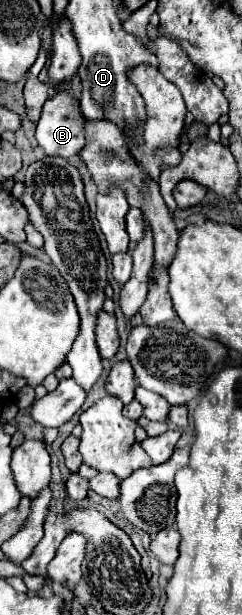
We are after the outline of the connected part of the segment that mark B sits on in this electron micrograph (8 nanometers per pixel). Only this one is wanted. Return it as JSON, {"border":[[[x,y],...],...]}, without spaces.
{"border":[[[68,90],[46,100],[36,124],[36,140],[46,156],[72,158],[84,148],[84,118],[78,100]]]}

